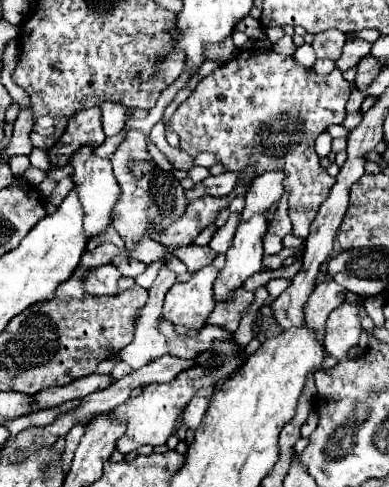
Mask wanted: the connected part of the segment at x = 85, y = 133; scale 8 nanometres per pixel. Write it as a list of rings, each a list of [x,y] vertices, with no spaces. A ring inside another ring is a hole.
[[[100,107],[78,111],[76,115],[70,117],[64,135],[48,151],[52,169],[64,167],[80,147],[86,147],[86,145],[98,147],[104,143],[105,139],[106,135],[100,121]]]

